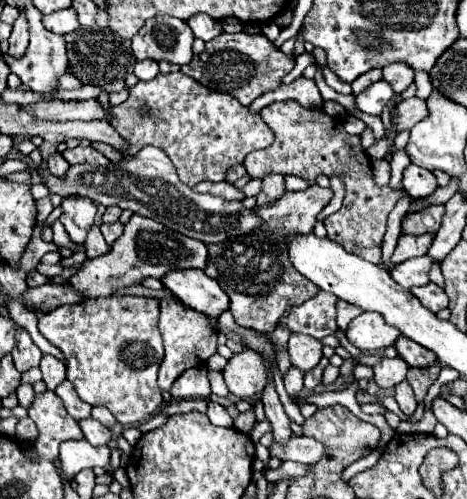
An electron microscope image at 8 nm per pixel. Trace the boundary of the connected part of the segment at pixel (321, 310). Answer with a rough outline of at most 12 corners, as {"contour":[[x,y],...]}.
{"contour":[[317,292],[291,306],[279,324],[323,338],[337,330],[335,302]]}

